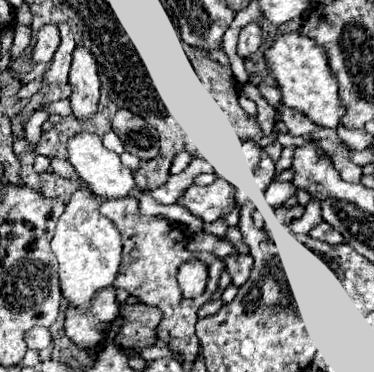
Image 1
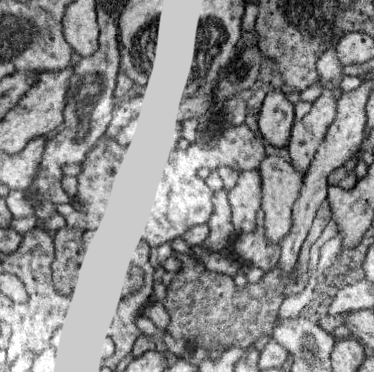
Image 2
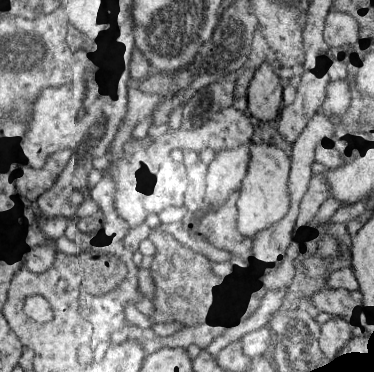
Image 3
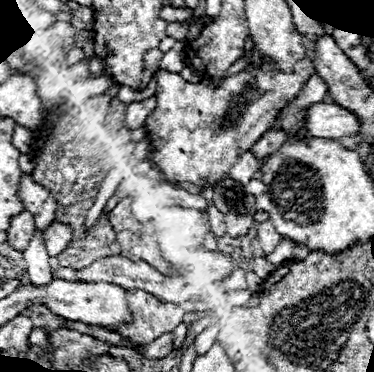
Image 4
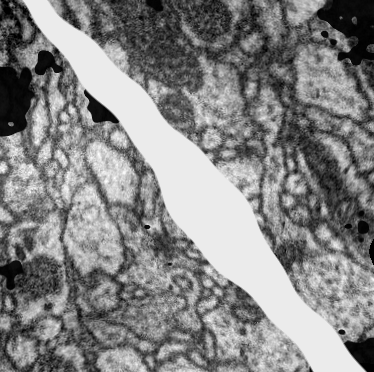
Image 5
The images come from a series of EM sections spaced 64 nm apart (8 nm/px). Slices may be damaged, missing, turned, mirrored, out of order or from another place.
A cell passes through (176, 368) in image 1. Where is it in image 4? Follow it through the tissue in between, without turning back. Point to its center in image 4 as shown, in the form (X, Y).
(15, 98)

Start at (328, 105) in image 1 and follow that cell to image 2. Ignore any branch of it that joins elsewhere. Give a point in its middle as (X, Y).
(40, 109)

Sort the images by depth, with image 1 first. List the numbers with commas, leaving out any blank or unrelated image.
1, 5, 3, 2, 4

